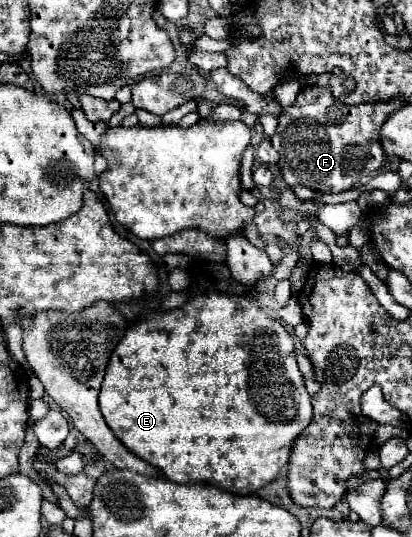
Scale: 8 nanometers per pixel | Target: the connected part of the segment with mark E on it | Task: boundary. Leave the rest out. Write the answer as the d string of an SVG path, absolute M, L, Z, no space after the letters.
M211 289L205 293L191 291L187 301L183 303L183 307L165 311L165 313L163 311L143 311L141 319L127 327L127 335L119 341L119 345L115 347L115 351L109 359L105 379L101 385L99 407L101 407L101 413L107 421L107 425L115 433L115 437L119 441L123 441L125 447L129 451L133 451L137 457L141 457L143 461L161 469L169 481L185 483L185 485L187 483L207 483L207 485L225 489L233 495L237 495L237 493L253 495L261 487L265 487L267 483L271 483L279 477L279 469L283 469L287 465L287 459L291 455L291 443L295 443L295 435L299 435L299 431L303 431L303 427L307 427L307 423L311 423L311 397L305 389L303 375L297 367L295 351L297 349L295 349L293 335L285 329L285 325L281 321L265 315L265 311L259 307L257 297L253 293L227 295L217 289Z

